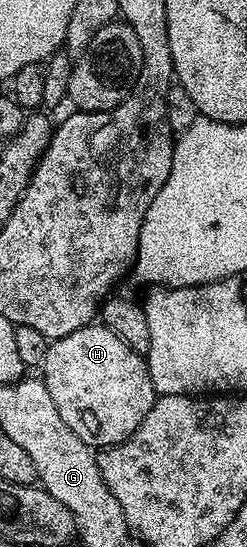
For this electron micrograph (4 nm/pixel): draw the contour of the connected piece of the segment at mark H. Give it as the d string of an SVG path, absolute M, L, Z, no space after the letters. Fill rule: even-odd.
M101 323L85 325L80 327L80 331L72 331L72 335L64 335L58 341L50 342L46 361L40 366L40 377L48 387L48 395L52 395L52 403L56 403L56 411L60 411L60 419L64 419L74 434L95 451L128 440L136 427L144 423L144 415L152 411L156 400L145 356L132 351L132 347L116 339L116 335L112 335L112 331L108 331Z

